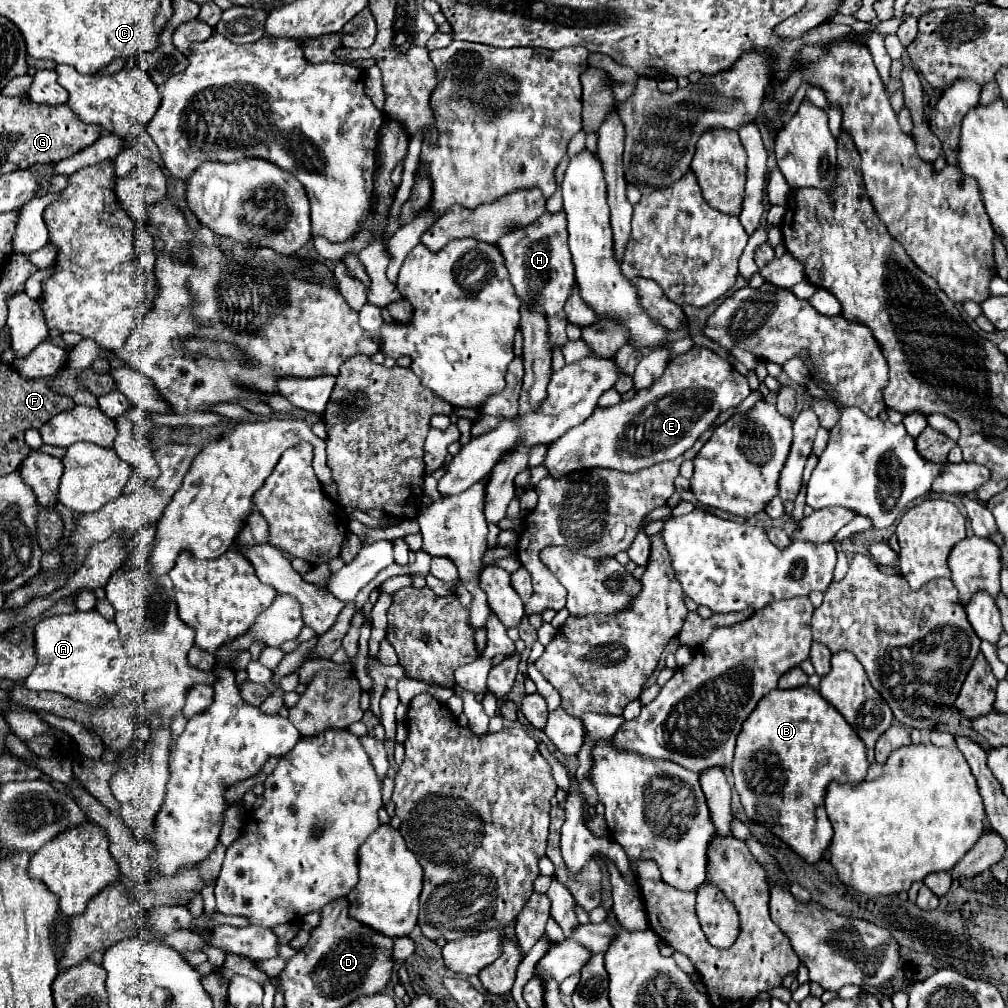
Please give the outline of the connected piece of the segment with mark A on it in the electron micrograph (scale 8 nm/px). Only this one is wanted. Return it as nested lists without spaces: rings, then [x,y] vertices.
[[[94,609],[44,619],[34,627],[34,643],[38,663],[26,679],[28,689],[58,691],[84,703],[102,703],[120,691],[128,655],[114,621],[106,621]]]

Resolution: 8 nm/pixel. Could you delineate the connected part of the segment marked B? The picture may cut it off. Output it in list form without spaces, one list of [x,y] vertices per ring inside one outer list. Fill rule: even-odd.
[[[808,685],[786,691],[776,689],[764,695],[752,715],[744,721],[732,761],[734,787],[740,793],[748,819],[770,829],[808,863],[816,863],[832,839],[832,825],[824,811],[826,787],[832,781],[858,783],[864,779],[866,769],[868,759],[862,739],[856,735],[856,731],[852,731],[852,727],[848,727],[846,719],[816,689]]]

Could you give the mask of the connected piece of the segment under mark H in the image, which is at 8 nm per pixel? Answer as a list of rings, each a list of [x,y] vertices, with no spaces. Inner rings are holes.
[[[544,213],[532,225],[506,233],[496,243],[504,255],[506,267],[510,271],[512,285],[516,295],[520,297],[522,305],[526,301],[538,301],[544,309],[550,325],[550,345],[564,345],[566,337],[566,315],[564,315],[564,301],[570,295],[574,285],[574,271],[572,271],[572,255],[568,251],[568,231],[566,231],[566,215],[560,213]]]

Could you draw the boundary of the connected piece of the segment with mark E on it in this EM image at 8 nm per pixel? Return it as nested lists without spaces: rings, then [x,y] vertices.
[[[694,347],[678,355],[674,365],[670,361],[664,375],[632,399],[614,407],[596,407],[584,423],[550,445],[544,465],[552,477],[562,477],[584,467],[608,467],[630,473],[676,459],[694,445],[722,411],[738,407],[748,393],[746,377],[726,359],[706,347]]]

